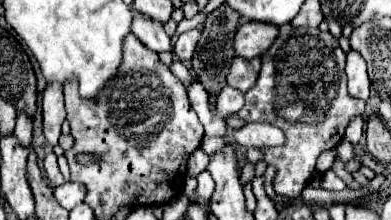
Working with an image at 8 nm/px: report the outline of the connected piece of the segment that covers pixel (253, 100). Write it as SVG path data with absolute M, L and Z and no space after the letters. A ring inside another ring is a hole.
M286 24L284 28L280 28L280 34L274 40L274 44L260 58L262 58L262 70L260 70L258 82L244 94L246 102L242 110L236 114L246 124L264 120L266 124L276 124L286 134L286 142L282 146L260 148L264 154L262 162L276 168L274 192L284 198L298 198L316 172L318 156L324 150L334 148L336 144L342 142L344 130L350 118L364 112L364 102L352 98L346 90L346 84L344 84L346 54L342 52L338 40L330 32L320 32L318 28L292 28L290 24Z

